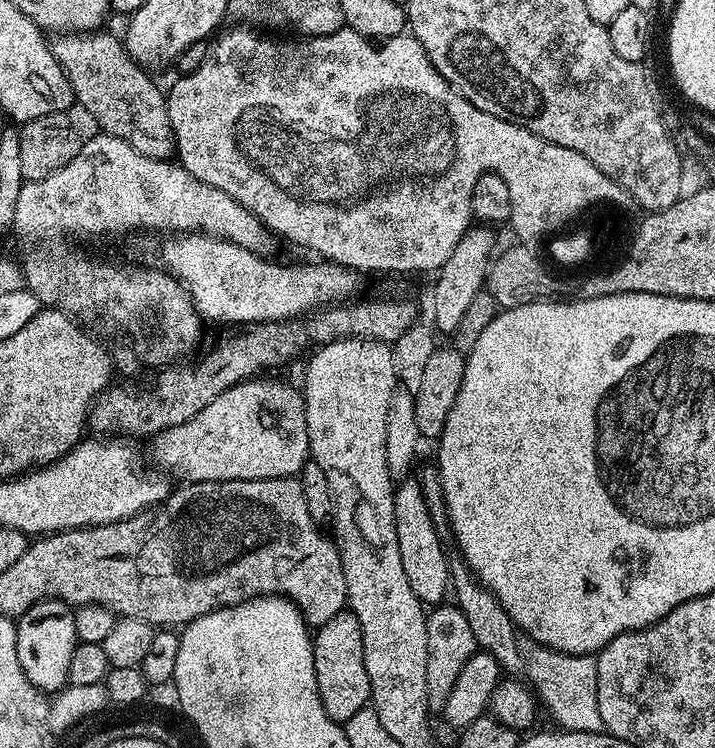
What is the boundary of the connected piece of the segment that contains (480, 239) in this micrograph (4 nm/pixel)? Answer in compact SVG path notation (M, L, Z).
M472 227L465 231L458 246L454 246L454 250L450 250L450 258L446 258L446 262L442 262L442 266L435 273L430 284L434 288L435 297L434 322L437 333L440 334L455 333L458 322L462 322L462 314L466 314L467 307L474 299L474 294L478 294L485 287L488 279L488 266L497 251L496 236L492 233L495 231L491 227Z

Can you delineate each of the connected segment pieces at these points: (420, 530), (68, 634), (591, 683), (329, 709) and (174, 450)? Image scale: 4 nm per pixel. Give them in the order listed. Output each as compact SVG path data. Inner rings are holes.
M405 478L395 485L394 530L398 534L398 555L402 557L402 571L410 581L410 590L425 606L436 606L449 595L448 556L440 541L441 529L434 522L430 508L424 501L424 485L419 479Z
M43 600L26 614L16 620L18 634L18 662L22 665L22 674L30 678L34 687L45 694L55 694L68 684L70 674L70 654L74 654L77 646L74 630L73 605L61 600Z
M517 633L518 650L523 656L524 676L539 701L548 708L561 729L572 732L601 732L605 729L598 709L597 664L595 657L568 655L538 644Z
M350 610L334 614L330 622L315 629L312 641L314 674L322 706L331 720L343 722L354 718L358 710L369 707L372 698L370 674L366 674L366 658L362 646L362 626Z
M264 378L243 380L233 388L218 394L218 398L214 398L214 402L207 404L203 410L198 410L198 414L194 414L190 422L182 422L182 426L157 432L150 440L153 460L151 463L168 474L184 472L183 479L188 482L265 480L299 474L310 460L303 395L280 380L260 379Z

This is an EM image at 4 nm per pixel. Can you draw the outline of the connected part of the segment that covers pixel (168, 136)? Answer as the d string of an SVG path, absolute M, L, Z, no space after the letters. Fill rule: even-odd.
M104 31L65 32L51 41L52 53L70 82L75 103L81 104L92 115L93 122L100 127L97 129L103 135L122 138L122 142L134 146L134 150L138 150L138 154L146 154L146 158L168 160L176 151L176 139L174 130L170 126L165 89L163 87L160 89L148 77L151 75L128 57L128 51L124 49L124 41L119 35L111 36Z

